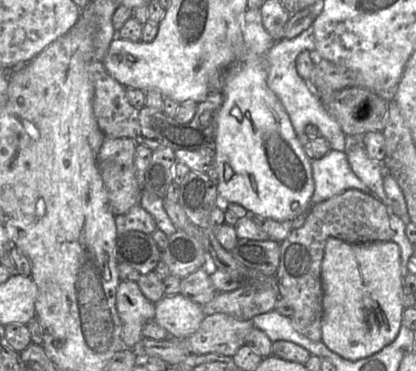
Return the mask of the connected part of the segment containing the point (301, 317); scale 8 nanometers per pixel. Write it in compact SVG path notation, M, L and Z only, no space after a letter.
M348 189L318 204L311 205L303 225L299 228L292 229L288 236L280 242L279 265L275 273L278 282L278 295L283 297L293 308L291 319L296 330L310 340L322 341L323 288L321 264L328 239L337 238L347 243L359 244L390 241L392 237L393 230L385 205L379 199L365 194L360 190Z

